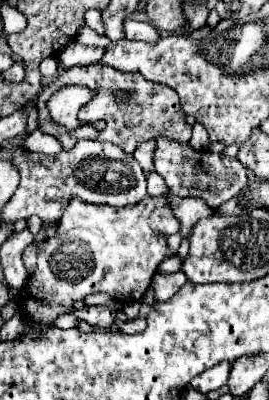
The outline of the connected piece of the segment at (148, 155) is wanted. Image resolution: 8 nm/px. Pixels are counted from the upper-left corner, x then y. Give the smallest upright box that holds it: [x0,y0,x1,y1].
[133,139,156,172]

